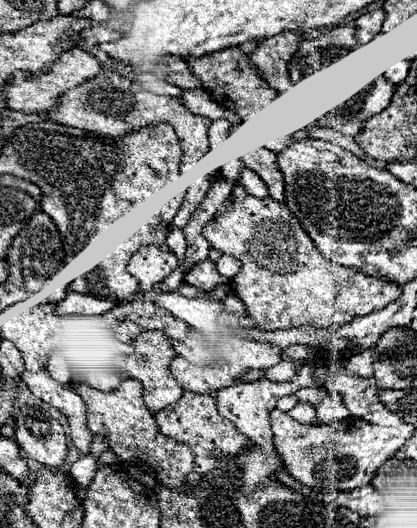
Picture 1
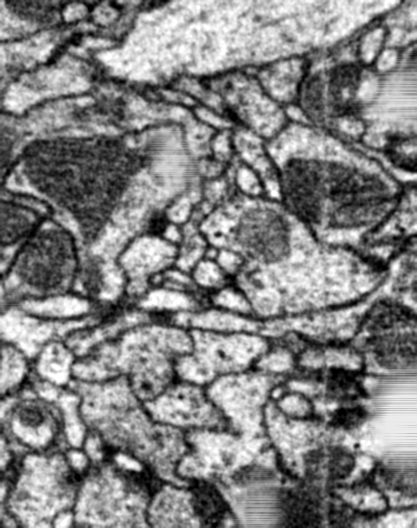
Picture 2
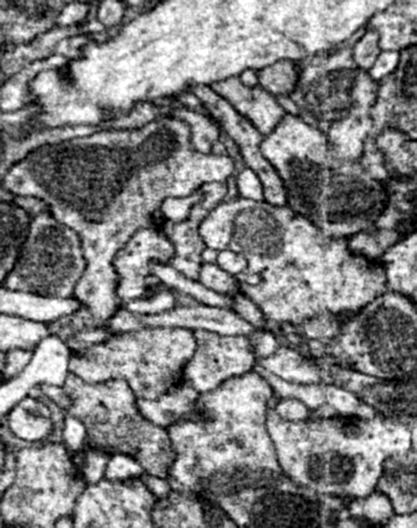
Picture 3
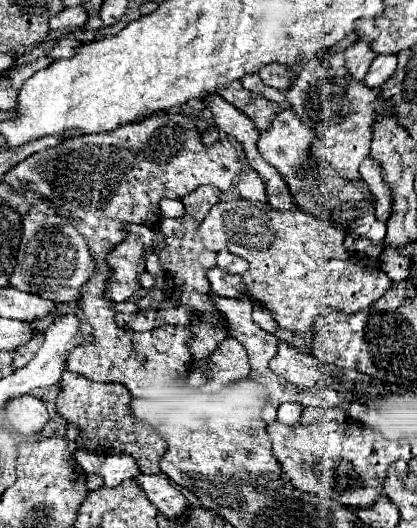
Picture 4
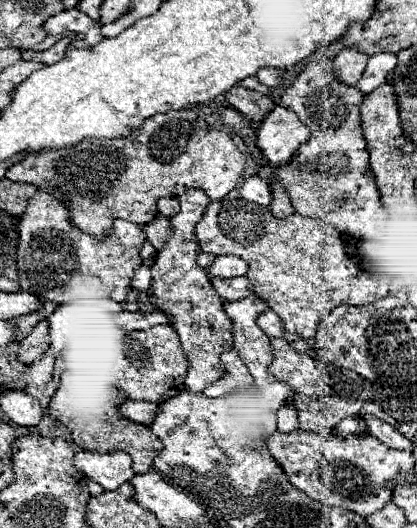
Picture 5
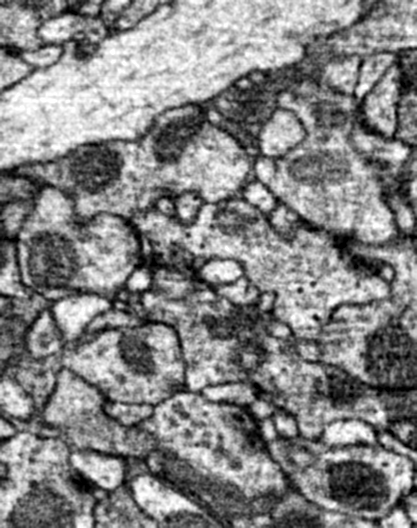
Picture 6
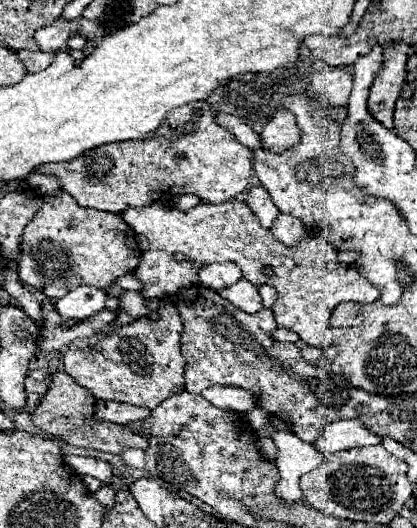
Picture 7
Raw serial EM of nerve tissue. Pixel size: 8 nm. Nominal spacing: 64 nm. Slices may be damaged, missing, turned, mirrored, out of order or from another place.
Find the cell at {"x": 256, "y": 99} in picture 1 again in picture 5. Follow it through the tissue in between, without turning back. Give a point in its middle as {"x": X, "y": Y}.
{"x": 255, "y": 106}

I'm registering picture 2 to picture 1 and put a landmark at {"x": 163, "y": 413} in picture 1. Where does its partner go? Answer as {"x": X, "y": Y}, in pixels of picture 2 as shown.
{"x": 154, "y": 399}

